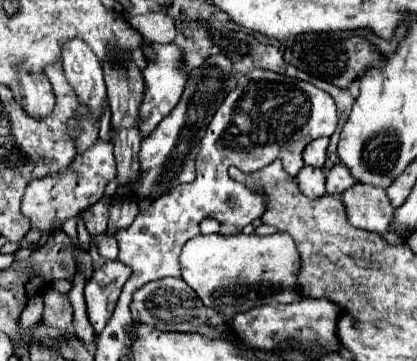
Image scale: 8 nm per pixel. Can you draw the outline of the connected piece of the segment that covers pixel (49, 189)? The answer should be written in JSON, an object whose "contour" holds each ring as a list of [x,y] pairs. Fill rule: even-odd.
{"contour":[[[114,126],[110,128],[110,136],[106,140],[96,140],[90,150],[76,156],[66,170],[54,176],[44,176],[28,184],[24,200],[22,200],[22,212],[28,216],[30,224],[40,230],[50,230],[50,226],[58,222],[66,222],[68,218],[80,214],[84,208],[96,204],[106,184],[116,176],[116,162],[114,162]]]}

